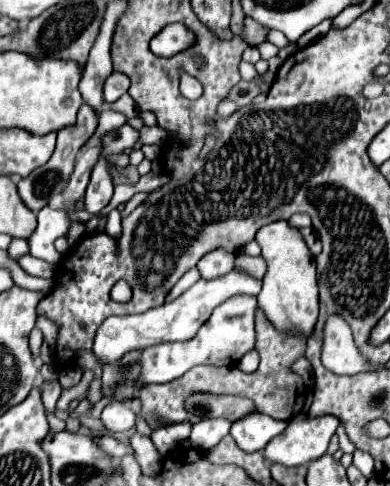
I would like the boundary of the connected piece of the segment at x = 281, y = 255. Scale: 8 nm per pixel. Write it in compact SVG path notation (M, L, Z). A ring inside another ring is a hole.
M274 221L256 233L256 241L262 247L262 257L268 265L258 305L276 329L310 335L318 317L318 277L314 255L310 253L300 229L292 227L288 221Z

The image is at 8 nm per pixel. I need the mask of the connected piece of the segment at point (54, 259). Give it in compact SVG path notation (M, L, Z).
M50 207L40 209L38 211L38 227L28 237L30 255L56 265L60 261L60 253L56 251L54 241L58 237L66 235L68 225L70 225L70 219L62 209L60 211L50 209Z

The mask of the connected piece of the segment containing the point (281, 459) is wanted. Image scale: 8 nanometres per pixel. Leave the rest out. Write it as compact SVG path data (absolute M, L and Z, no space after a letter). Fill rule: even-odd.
M300 413L288 421L284 433L274 437L264 447L264 457L270 463L282 463L286 467L306 465L308 461L326 453L336 427L338 419L334 415L310 417L306 413Z

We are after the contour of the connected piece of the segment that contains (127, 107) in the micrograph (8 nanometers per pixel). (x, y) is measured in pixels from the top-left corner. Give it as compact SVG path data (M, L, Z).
M128 93L122 95L116 103L110 103L108 107L114 109L114 111L118 111L118 113L122 113L122 115L126 115L128 119L134 119L138 115L138 107L136 107L136 103L132 101L132 97Z

